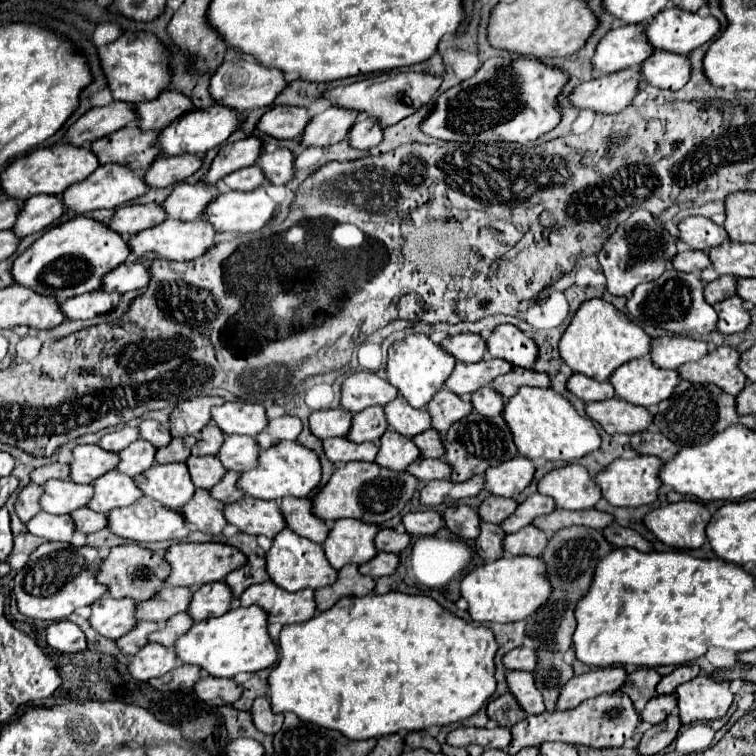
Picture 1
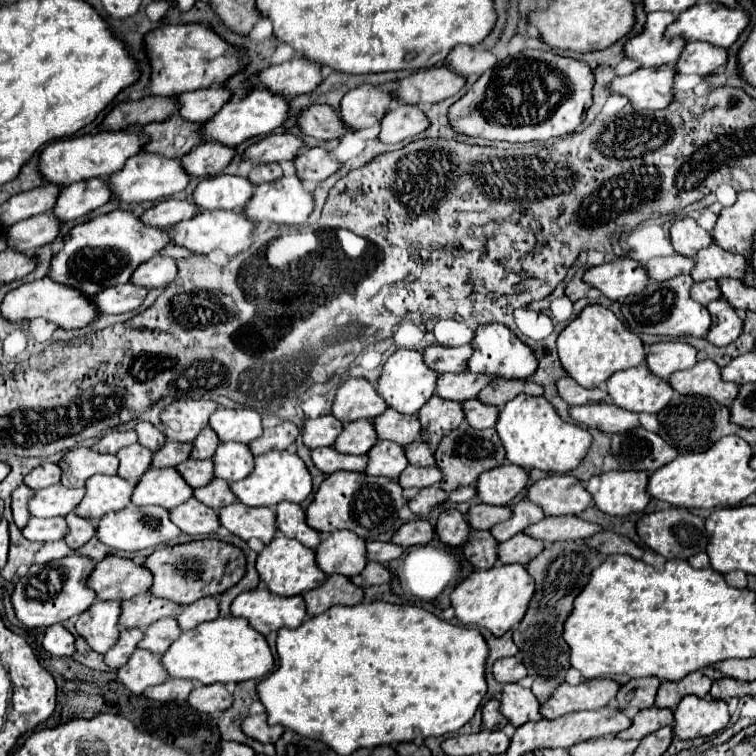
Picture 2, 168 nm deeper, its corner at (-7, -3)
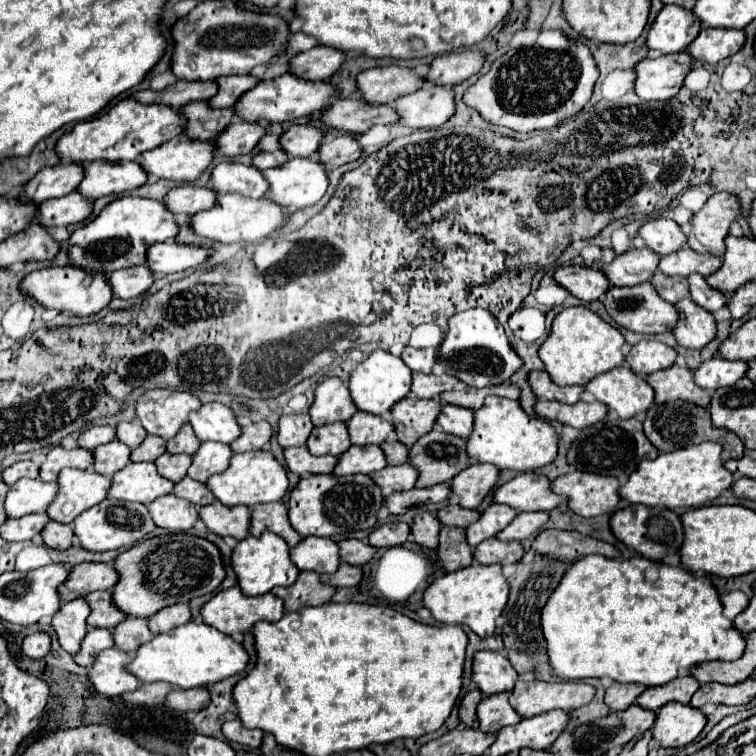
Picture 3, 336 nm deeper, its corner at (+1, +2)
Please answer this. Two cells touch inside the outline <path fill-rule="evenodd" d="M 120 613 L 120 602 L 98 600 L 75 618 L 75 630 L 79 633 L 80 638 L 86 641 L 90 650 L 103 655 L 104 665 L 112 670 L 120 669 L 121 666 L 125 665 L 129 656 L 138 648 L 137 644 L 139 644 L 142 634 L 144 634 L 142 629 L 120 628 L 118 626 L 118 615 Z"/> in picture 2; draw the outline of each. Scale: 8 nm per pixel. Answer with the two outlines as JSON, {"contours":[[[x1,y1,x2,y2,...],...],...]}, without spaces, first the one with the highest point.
{"contours":[[[95,601,91,607,75,618,75,630,89,645,90,650,103,655,117,643,120,633,118,626,120,613,120,602]],[[120,628,117,643,114,643,113,647,103,654,104,665,112,670,120,669,125,665,129,656,138,648,137,644,141,641,142,634,144,634,142,629]]]}

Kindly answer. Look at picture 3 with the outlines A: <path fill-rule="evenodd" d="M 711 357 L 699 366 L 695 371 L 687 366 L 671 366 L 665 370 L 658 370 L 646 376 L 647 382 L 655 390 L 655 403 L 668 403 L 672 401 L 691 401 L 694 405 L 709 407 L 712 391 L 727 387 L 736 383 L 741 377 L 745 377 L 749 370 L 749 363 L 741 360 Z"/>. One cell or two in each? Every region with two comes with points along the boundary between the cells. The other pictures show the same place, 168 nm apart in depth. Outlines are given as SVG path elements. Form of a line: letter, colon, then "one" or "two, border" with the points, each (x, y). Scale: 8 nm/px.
A: two, border (694, 371), (693, 380), (702, 388), (711, 391)

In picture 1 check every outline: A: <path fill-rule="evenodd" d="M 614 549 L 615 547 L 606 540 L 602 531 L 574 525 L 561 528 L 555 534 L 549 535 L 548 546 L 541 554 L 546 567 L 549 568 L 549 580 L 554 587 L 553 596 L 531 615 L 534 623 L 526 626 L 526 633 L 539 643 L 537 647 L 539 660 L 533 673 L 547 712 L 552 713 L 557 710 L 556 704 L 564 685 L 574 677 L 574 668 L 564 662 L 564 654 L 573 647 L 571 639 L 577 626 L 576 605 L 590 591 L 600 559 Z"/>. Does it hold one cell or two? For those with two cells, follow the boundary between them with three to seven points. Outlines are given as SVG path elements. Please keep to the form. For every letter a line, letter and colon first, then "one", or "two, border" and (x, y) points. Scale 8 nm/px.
A: one

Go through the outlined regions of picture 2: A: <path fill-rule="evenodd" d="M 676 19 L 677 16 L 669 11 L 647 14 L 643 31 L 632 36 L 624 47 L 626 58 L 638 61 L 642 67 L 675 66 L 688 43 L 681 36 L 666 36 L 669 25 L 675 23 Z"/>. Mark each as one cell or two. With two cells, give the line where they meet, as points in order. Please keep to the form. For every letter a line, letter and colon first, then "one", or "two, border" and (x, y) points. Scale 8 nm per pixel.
A: one

